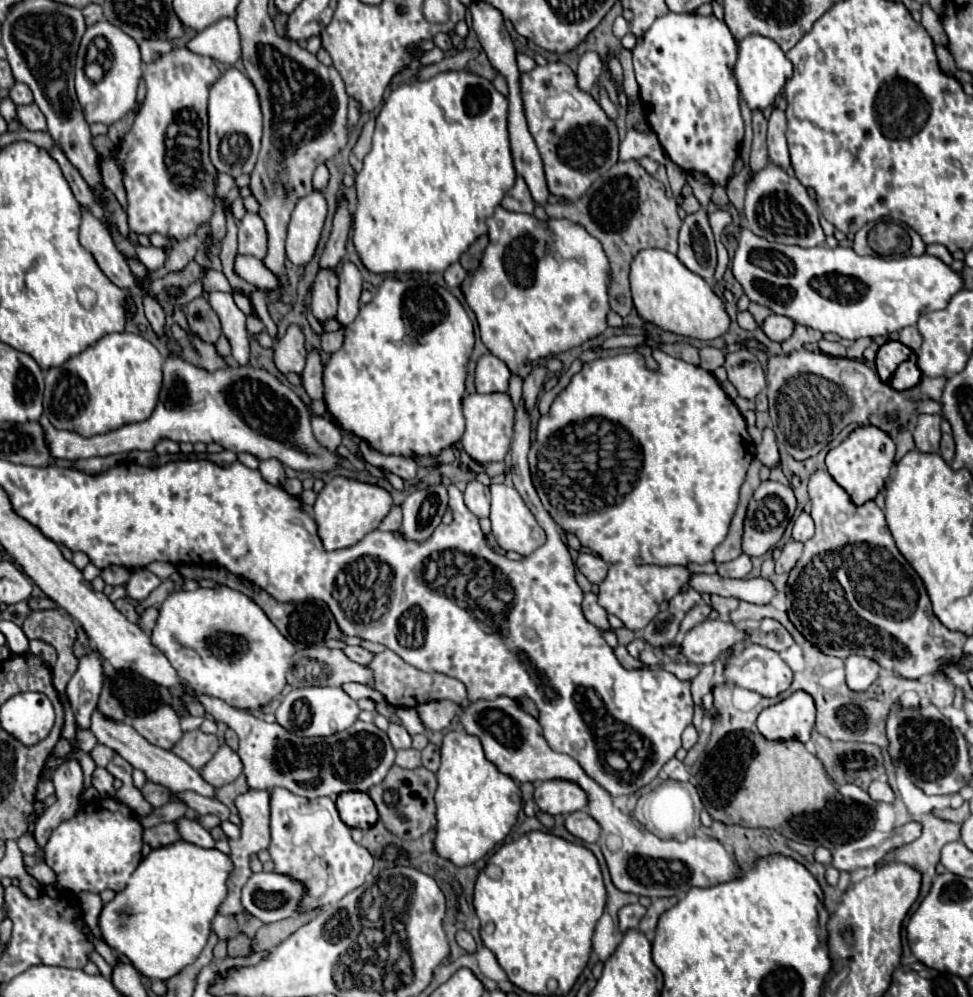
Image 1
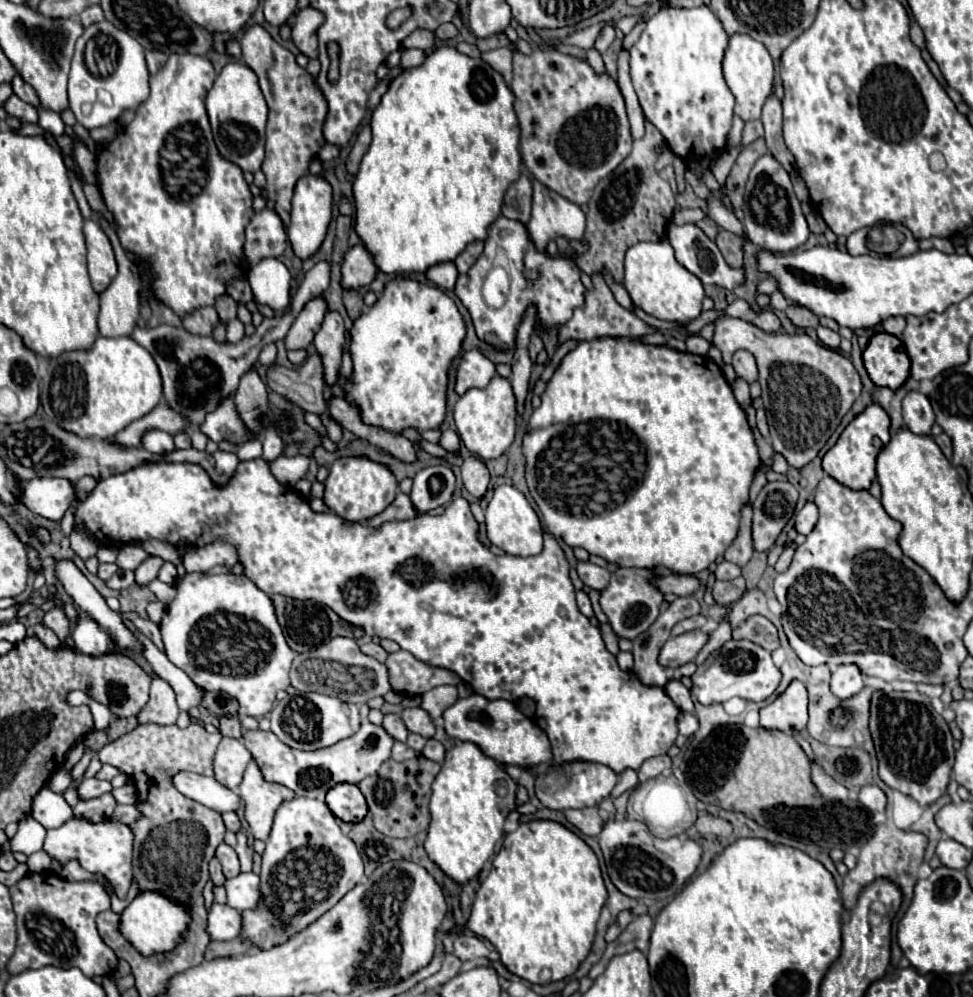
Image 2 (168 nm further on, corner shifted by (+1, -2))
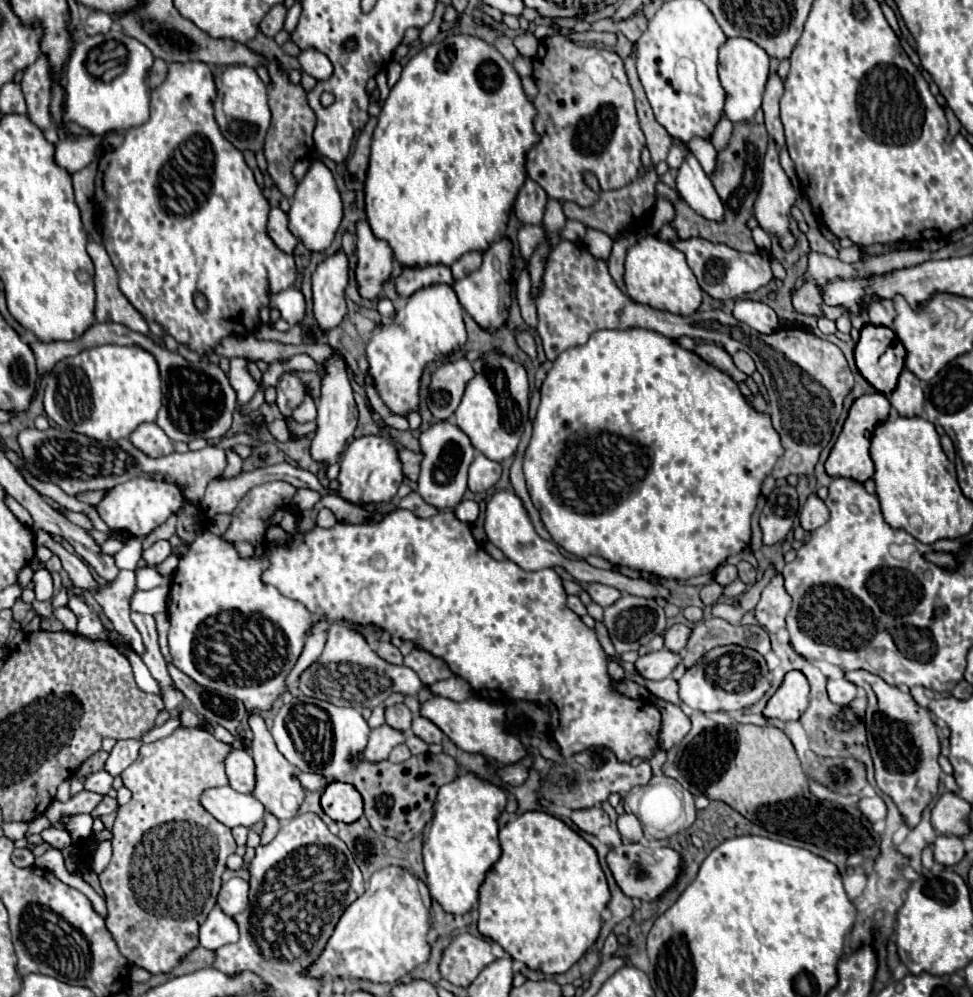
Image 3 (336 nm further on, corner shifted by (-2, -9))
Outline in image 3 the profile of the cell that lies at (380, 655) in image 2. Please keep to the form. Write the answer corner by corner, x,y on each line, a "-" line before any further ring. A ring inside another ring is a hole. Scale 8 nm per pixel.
380,642
380,644
376,646
376,654
378,654
382,660
390,662
390,664
402,664
402,654
400,654
400,650
398,650
396,646
392,646
390,642

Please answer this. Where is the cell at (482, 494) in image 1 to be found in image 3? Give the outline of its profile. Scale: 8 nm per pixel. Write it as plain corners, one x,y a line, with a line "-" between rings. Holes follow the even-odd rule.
478,454
474,462
470,464
470,476
468,476
468,488
476,494
490,490
502,474
502,466
494,460
488,460
484,454

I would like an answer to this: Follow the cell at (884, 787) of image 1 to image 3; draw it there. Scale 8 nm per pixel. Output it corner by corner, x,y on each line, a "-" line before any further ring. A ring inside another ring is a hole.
874,796
874,798
860,798
860,804
858,804
860,812
870,820
870,822
876,822
876,820
884,820
886,818
886,804
880,796

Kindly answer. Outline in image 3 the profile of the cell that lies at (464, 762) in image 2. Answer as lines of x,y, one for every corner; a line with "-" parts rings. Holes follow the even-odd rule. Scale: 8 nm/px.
462,772
438,792
434,818
424,832
424,868
428,890
446,912
466,914
478,902
478,888
484,884
488,870
500,858
498,816
504,812
508,794
504,788
472,774

